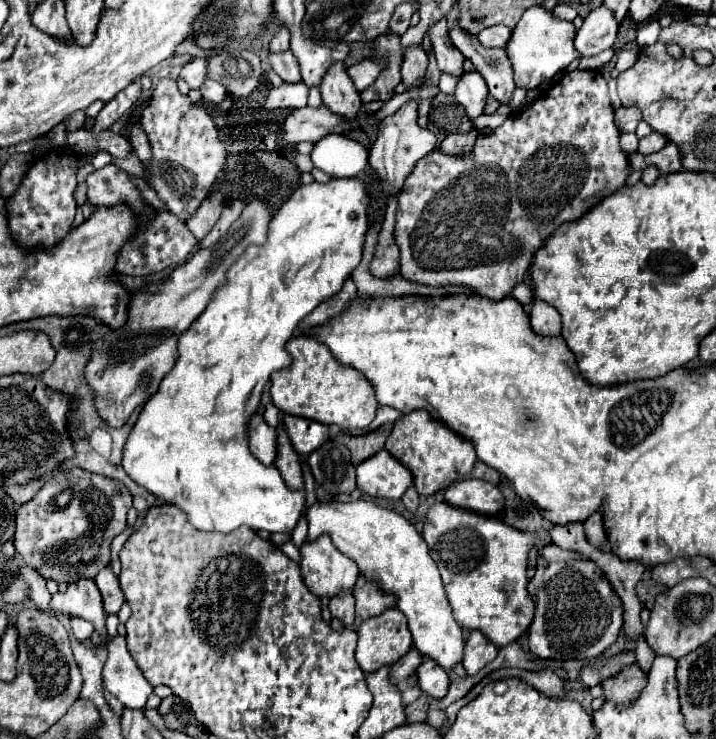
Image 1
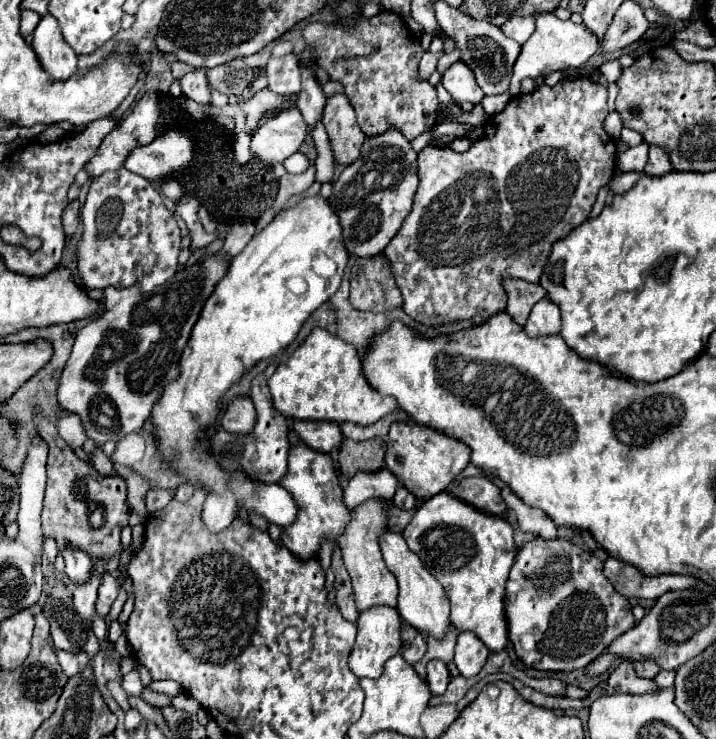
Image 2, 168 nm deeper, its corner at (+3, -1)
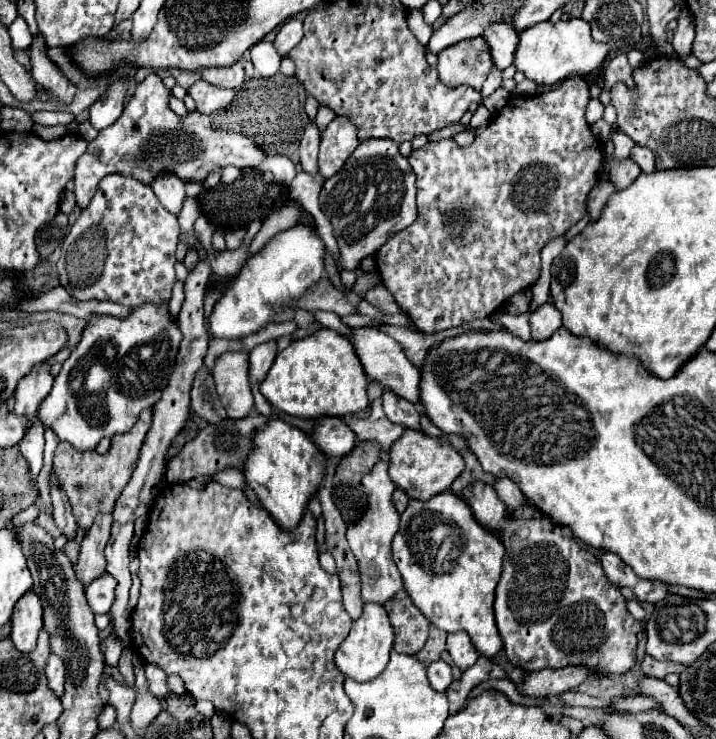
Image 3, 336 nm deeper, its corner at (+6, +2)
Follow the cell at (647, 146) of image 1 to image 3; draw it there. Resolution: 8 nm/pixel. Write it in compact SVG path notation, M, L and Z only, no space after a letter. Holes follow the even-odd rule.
M609 159L609 171L611 171L609 177L613 179L617 191L629 187L639 177L639 173L641 173L639 165L635 161L631 161L631 159L623 159L623 161Z

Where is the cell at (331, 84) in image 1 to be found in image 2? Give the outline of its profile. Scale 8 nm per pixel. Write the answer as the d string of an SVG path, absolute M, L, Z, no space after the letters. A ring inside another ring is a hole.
M332 94L324 106L324 126L330 138L334 160L340 164L352 164L364 142L364 132L356 124L356 114L350 100L344 94Z

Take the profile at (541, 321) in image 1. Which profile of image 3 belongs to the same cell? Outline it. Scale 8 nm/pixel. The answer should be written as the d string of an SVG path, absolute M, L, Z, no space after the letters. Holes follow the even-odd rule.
M553 303L541 305L531 315L531 335L535 341L549 339L561 327L561 313Z

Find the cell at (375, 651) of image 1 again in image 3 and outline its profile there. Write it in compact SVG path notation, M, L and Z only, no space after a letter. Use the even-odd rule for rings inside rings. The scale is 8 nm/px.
M365 603L363 615L353 623L347 639L339 645L335 653L335 665L345 677L351 677L355 681L371 681L387 667L391 649L393 649L393 627L389 623L387 611L383 609L383 605Z

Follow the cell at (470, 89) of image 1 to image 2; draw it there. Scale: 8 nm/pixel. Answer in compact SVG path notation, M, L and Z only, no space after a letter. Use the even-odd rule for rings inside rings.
M460 60L454 62L446 70L446 76L442 78L442 84L458 104L464 104L464 102L478 104L484 98L482 88L476 84L474 72L468 70L468 66L464 62L460 62Z

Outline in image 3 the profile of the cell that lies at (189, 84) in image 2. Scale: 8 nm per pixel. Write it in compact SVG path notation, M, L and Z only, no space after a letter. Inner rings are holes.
M199 79L187 93L195 99L197 111L201 111L205 115L211 115L211 113L215 113L219 109L225 109L233 101L237 91L233 91L233 89L219 89L219 87L209 85L207 81Z

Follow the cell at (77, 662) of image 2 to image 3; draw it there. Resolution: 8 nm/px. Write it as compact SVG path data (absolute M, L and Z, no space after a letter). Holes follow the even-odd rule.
M49 655L49 661L45 665L45 675L49 679L49 689L53 689L57 697L61 697L65 685L65 667L57 655Z

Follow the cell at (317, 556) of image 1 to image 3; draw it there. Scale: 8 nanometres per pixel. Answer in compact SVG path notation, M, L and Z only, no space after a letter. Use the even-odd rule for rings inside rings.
M269 419L265 429L253 437L253 445L257 445L257 449L253 449L253 453L249 453L249 461L245 461L245 481L275 521L283 529L291 531L299 525L309 499L319 491L325 477L325 455L307 433L281 419Z

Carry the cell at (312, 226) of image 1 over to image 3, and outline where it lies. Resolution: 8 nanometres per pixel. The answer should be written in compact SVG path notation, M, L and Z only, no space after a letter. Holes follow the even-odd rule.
M295 225L277 233L257 255L253 255L241 269L239 277L229 285L229 291L217 301L211 317L209 331L213 337L243 339L257 333L263 325L271 323L275 311L273 303L295 303L301 293L315 285L323 275L323 241L317 231L305 225Z

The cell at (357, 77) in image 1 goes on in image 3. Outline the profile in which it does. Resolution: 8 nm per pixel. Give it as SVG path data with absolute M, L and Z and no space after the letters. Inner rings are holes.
M322 106L318 108L315 117L316 124L321 132L323 132L327 125L334 119L336 115L328 107Z

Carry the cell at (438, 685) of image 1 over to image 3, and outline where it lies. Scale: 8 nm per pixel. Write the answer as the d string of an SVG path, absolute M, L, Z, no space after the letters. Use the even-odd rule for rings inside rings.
M433 661L427 669L427 679L431 683L431 687L435 691L447 691L453 677L451 677L451 667L445 663L445 661Z

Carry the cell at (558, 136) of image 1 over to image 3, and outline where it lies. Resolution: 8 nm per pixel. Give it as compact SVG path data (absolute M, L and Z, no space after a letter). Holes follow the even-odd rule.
M571 77L571 79L565 79L559 87L545 91L541 95L533 95L533 97L531 95L513 95L509 99L509 103L491 119L489 127L485 131L481 131L469 147L459 147L453 139L443 139L437 143L427 143L425 147L421 147L409 155L409 165L413 167L413 171L417 175L415 185L417 185L417 211L419 211L419 215L413 221L413 225L409 225L401 233L389 237L389 241L375 253L375 261L377 261L377 269L379 269L383 285L391 291L391 295L399 303L401 311L407 313L423 333L439 333L439 331L445 331L451 327L465 325L473 319L489 317L511 295L515 295L523 289L529 289L539 279L539 273L541 273L541 249L551 239L565 235L565 231L571 225L575 225L579 219L583 219L583 215L587 213L585 199L587 199L589 191L593 189L593 185L597 183L597 171L603 163L603 155L599 151L601 143L591 133L589 123L585 121L587 103L589 103L587 83L579 77Z

